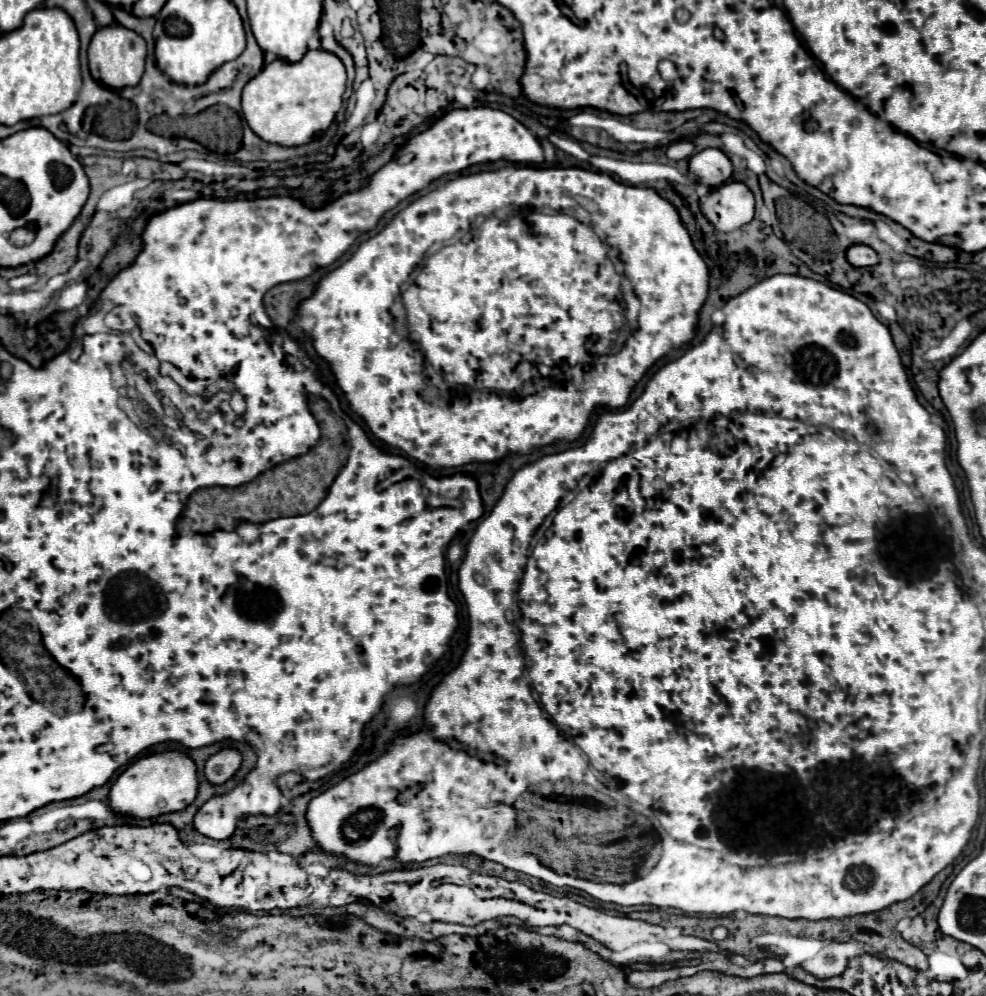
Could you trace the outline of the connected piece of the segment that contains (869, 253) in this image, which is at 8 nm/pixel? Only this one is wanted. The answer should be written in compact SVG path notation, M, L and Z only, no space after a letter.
M854 244L848 248L846 258L852 266L856 268L864 268L864 266L876 266L878 264L878 254L870 248L870 246L862 246L862 244Z

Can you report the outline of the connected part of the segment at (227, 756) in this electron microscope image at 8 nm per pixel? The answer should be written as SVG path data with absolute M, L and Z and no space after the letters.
M226 748L208 758L208 762L204 766L204 774L210 784L218 786L218 784L224 784L226 780L230 780L236 774L236 770L240 768L240 764L242 764L240 752L234 748Z

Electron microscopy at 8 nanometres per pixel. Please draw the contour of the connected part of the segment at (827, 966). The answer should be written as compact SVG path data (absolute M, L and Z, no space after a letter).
M832 942L832 950L820 950L816 954L816 960L802 962L800 966L812 976L816 976L818 980L828 980L828 978L844 974L848 968L848 960L862 954L866 954L866 950L856 944Z

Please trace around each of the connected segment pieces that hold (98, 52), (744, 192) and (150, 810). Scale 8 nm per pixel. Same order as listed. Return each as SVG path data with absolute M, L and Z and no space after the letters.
M110 24L96 30L96 36L92 38L92 44L88 48L88 60L90 60L90 72L92 78L108 86L112 90L122 90L126 86L136 86L144 74L144 60L146 60L146 42L136 32L120 26Z
M727 182L700 198L700 210L716 230L732 232L754 218L754 196L745 184Z
M182 752L152 754L132 762L112 784L108 806L120 816L134 816L138 820L158 818L162 814L184 810L198 792L198 776L194 762Z

